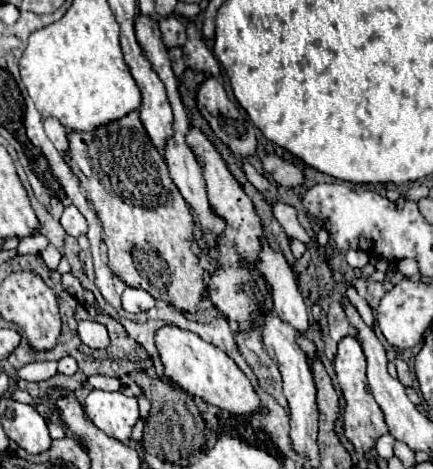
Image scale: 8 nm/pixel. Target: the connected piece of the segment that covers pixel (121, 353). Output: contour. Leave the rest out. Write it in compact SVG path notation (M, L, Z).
M38 255L20 257L20 267L22 267L24 271L32 269L34 273L38 273L38 275L42 277L42 281L56 293L56 299L58 299L58 305L60 305L62 333L60 333L60 339L56 341L56 347L50 349L48 355L70 355L70 357L74 357L74 359L78 361L78 371L76 371L72 377L56 375L56 377L50 379L50 383L26 383L26 381L18 379L18 387L20 387L20 389L28 391L28 393L34 395L34 397L42 397L44 393L48 395L54 387L60 387L60 389L64 389L66 393L74 393L74 391L78 391L78 389L84 387L84 383L86 383L86 379L88 379L90 375L112 375L112 377L122 377L122 375L132 373L132 371L146 371L146 369L152 365L152 361L150 361L146 349L140 347L132 337L128 337L128 333L124 331L124 327L122 327L118 321L110 319L108 315L98 315L98 317L94 317L94 321L98 321L98 323L102 323L102 325L108 327L108 335L112 335L112 343L110 343L106 349L90 349L90 347L86 347L86 345L78 339L76 327L78 327L78 321L90 319L90 315L88 315L88 311L82 307L82 303L78 303L72 295L68 295L68 293L62 289L60 273L48 269L46 263L42 261L42 257L38 257Z

